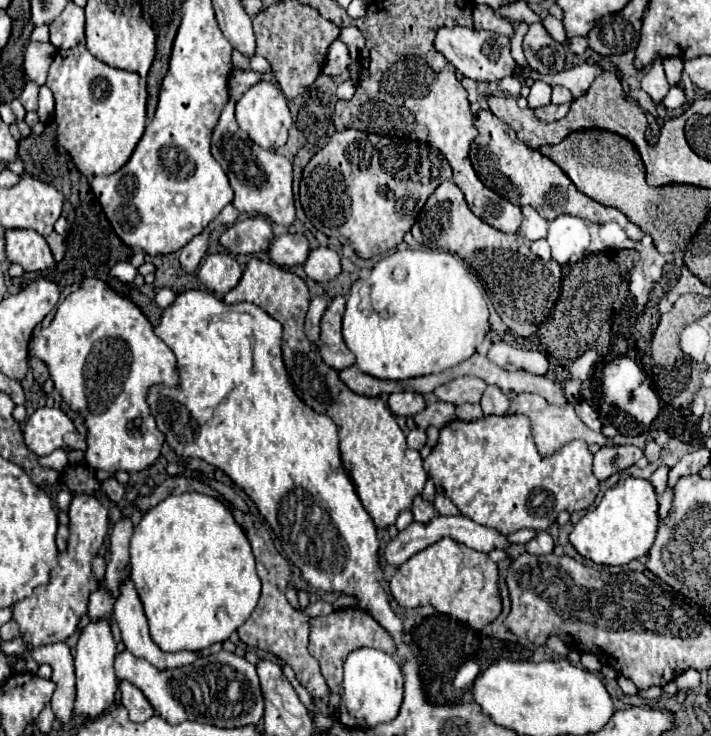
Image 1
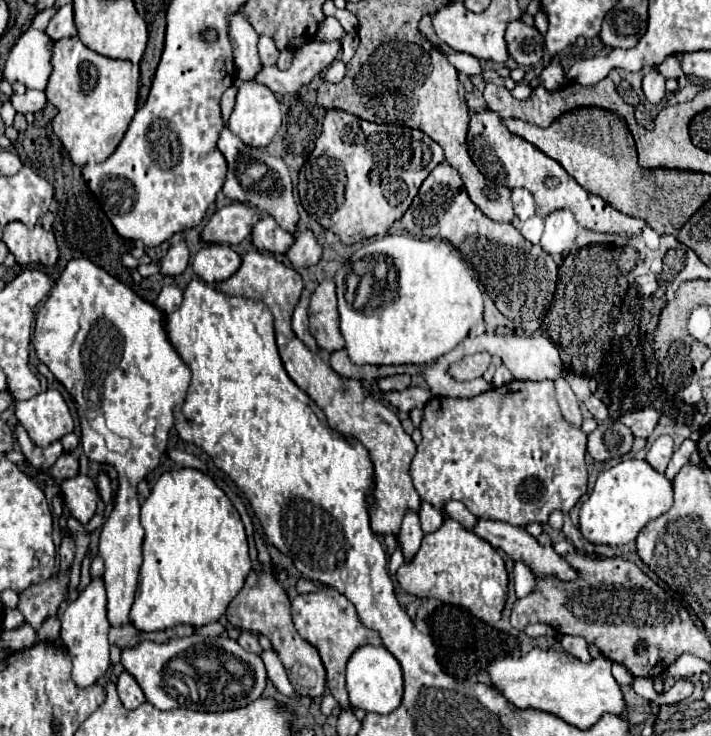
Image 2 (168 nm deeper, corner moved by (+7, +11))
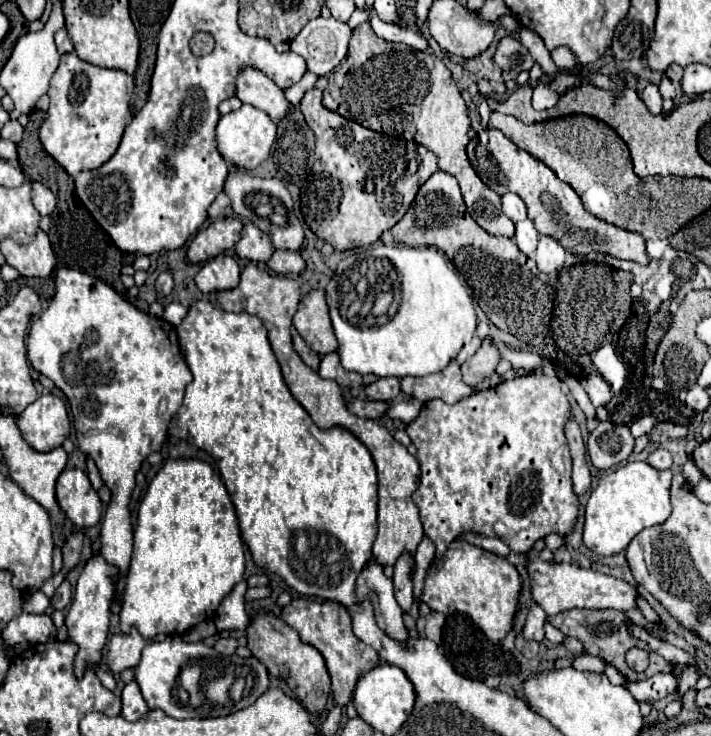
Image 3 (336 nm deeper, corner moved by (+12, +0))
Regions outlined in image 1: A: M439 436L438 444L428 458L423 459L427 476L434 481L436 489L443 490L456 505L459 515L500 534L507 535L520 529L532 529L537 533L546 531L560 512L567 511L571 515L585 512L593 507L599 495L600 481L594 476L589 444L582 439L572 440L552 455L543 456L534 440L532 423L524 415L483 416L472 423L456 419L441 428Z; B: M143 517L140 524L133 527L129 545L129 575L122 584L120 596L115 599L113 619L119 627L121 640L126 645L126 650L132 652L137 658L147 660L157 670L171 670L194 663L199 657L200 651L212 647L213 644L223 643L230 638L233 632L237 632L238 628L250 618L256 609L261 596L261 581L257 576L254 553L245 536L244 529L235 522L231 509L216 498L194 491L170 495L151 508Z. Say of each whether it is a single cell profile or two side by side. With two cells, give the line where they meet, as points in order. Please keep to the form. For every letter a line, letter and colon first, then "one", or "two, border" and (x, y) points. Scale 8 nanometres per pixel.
A: one
B: two, border (128, 576), (147, 619), (151, 639), (163, 651), (190, 649), (197, 653)

